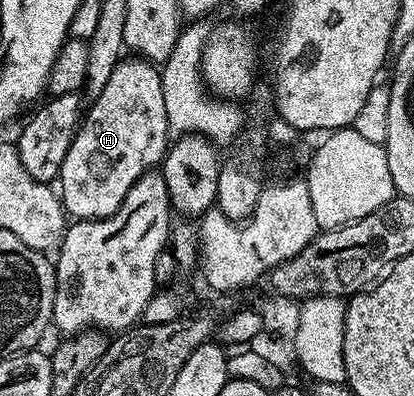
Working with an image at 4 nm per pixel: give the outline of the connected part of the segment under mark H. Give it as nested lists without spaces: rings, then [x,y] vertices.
[[[122,57],[119,65],[115,65],[107,85],[103,85],[103,93],[95,96],[92,102],[90,107],[88,104],[81,125],[67,149],[67,157],[59,176],[61,206],[74,220],[111,217],[111,213],[115,213],[115,209],[123,205],[127,193],[131,193],[131,185],[135,185],[135,181],[139,181],[139,177],[143,177],[148,171],[154,170],[164,160],[165,153],[171,146],[161,72],[149,60]]]

